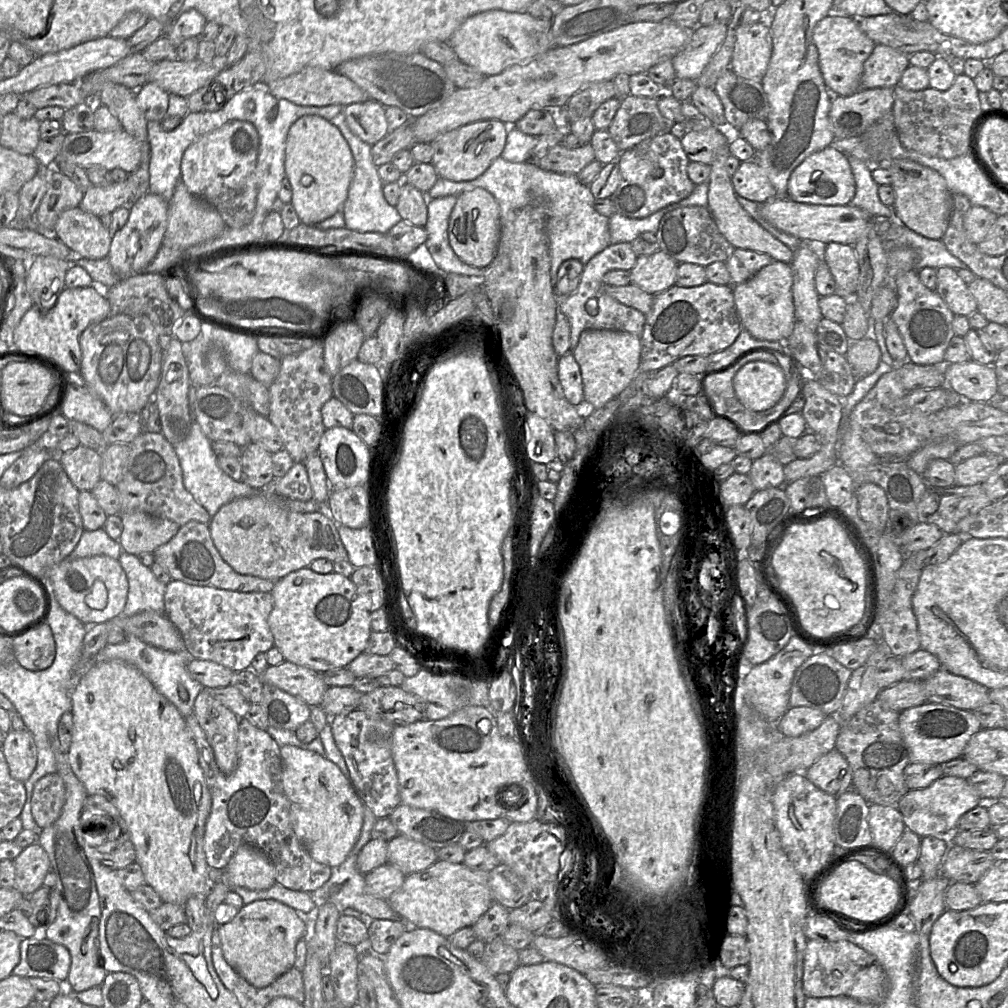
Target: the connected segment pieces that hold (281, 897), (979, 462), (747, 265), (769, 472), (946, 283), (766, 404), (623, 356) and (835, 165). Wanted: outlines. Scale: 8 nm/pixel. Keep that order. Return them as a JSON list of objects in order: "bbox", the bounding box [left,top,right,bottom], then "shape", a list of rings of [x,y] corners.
[{"bbox":[233,883,315,917],"shape":[[[275,883],[266,890],[249,890],[243,887],[235,887],[233,891],[242,898],[244,904],[250,904],[257,900],[277,900],[293,908],[300,917],[304,917],[315,908],[308,892],[290,890],[279,883]]]},{"bbox":[955,453,1004,486],"shape":[[[985,453],[955,465],[955,486],[982,484],[1004,461],[995,454]]]},{"bbox":[726,248,774,286],"shape":[[[735,248],[726,261],[731,277],[731,286],[736,286],[750,279],[763,267],[772,263],[774,259],[765,253]]]},{"bbox":[748,451,785,491],"shape":[[[770,451],[753,460],[748,476],[756,491],[785,484],[784,465]]]},{"bbox":[936,267,977,317],"shape":[[[951,267],[937,269],[936,292],[954,315],[968,317],[977,311],[976,300],[968,285],[960,278],[957,270]]]},{"bbox":[733,361,784,412],"shape":[[[763,361],[741,367],[733,379],[733,388],[741,404],[760,412],[773,408],[784,393],[784,376],[780,368]]]},{"bbox":[573,329,640,408],"shape":[[[587,329],[581,333],[573,356],[580,367],[588,408],[603,407],[631,383],[638,372],[640,353],[640,337],[632,333],[610,329]]]},{"bbox":[787,146,855,205],"shape":[[[831,146],[811,154],[799,164],[792,172],[787,186],[788,198],[812,205],[848,205],[855,192],[855,179],[847,156]]]}]

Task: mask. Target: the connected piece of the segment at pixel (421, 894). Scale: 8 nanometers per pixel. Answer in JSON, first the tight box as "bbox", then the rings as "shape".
{"bbox":[387,861,494,937],"shape":[[[436,861],[427,869],[407,875],[402,886],[387,900],[394,912],[410,926],[432,930],[444,937],[450,937],[464,927],[472,927],[494,903],[488,884],[486,871],[472,870],[463,863],[453,864]]]}

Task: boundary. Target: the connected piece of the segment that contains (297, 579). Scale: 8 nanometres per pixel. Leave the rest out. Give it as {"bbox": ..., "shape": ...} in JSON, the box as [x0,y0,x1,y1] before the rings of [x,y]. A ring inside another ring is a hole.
{"bbox":[268,567,372,673],"shape":[[[309,567],[302,568],[278,580],[271,594],[273,609],[268,625],[274,646],[285,661],[324,673],[346,668],[365,651],[372,632],[371,613],[350,577],[335,572],[318,574]]]}

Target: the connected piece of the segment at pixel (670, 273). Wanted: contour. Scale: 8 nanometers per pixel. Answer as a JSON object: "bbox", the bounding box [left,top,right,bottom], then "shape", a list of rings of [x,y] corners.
{"bbox":[630,250,679,295],"shape":[[[658,250],[654,254],[639,256],[630,270],[630,284],[656,295],[676,285],[679,263]]]}

